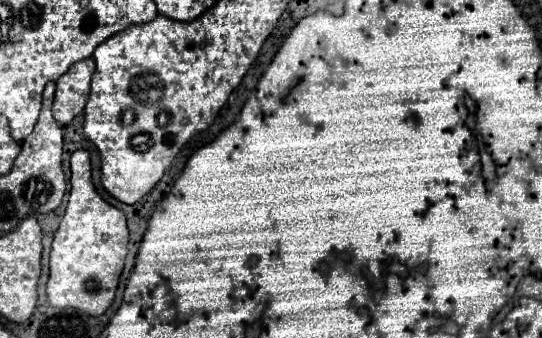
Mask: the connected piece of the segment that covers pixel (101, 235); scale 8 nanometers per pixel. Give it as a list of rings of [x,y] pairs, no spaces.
[[[78,149],[70,157],[70,197],[66,213],[54,233],[50,251],[50,279],[46,285],[52,307],[72,307],[86,315],[104,315],[112,305],[120,273],[124,269],[128,227],[120,209],[106,203],[94,189],[88,151]]]

